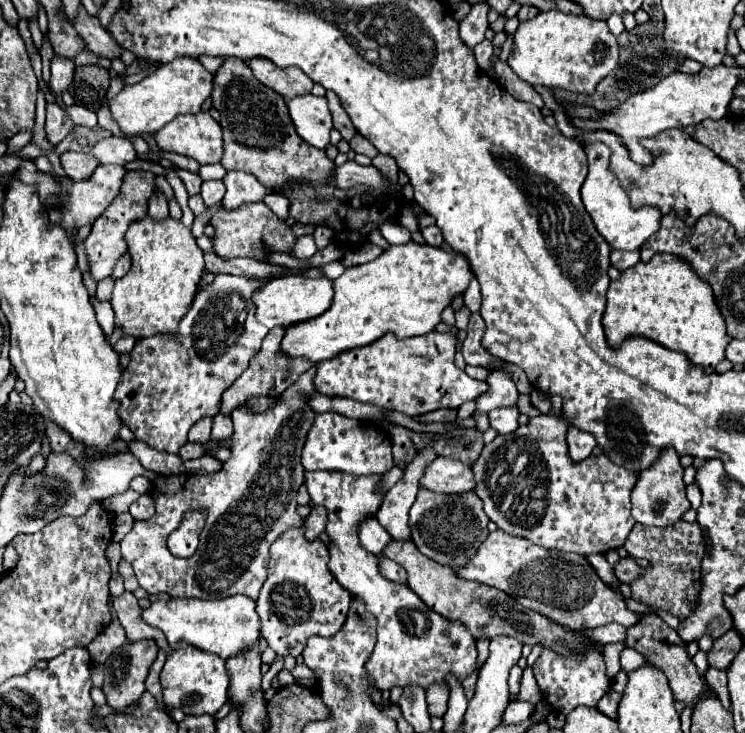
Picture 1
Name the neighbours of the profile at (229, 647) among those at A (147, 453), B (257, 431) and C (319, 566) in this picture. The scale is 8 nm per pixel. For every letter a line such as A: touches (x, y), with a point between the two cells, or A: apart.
A: apart
B: touches (213, 599)
C: touches (258, 616)

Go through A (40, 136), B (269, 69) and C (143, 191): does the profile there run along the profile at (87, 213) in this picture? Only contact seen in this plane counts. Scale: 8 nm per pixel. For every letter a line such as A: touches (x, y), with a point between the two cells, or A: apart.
A: touches (60, 176)
B: apart
C: touches (112, 199)

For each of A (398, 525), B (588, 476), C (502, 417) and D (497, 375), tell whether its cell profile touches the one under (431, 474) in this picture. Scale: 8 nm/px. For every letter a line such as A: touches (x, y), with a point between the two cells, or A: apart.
A: touches (423, 470)
B: touches (474, 477)
C: apart
D: apart

